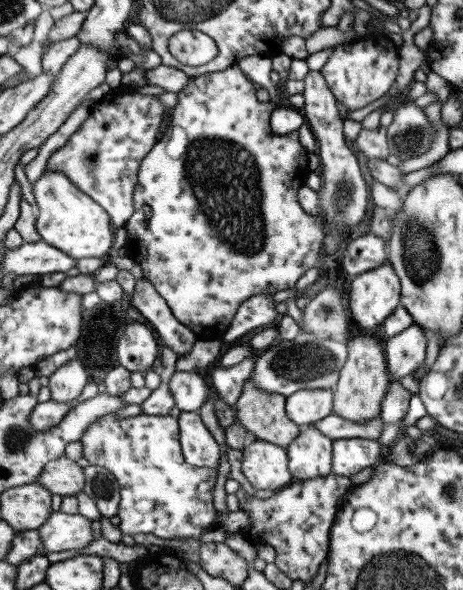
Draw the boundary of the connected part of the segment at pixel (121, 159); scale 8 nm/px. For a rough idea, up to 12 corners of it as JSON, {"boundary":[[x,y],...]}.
{"boundary":[[121,84],[45,170],[124,228],[168,107]]}

